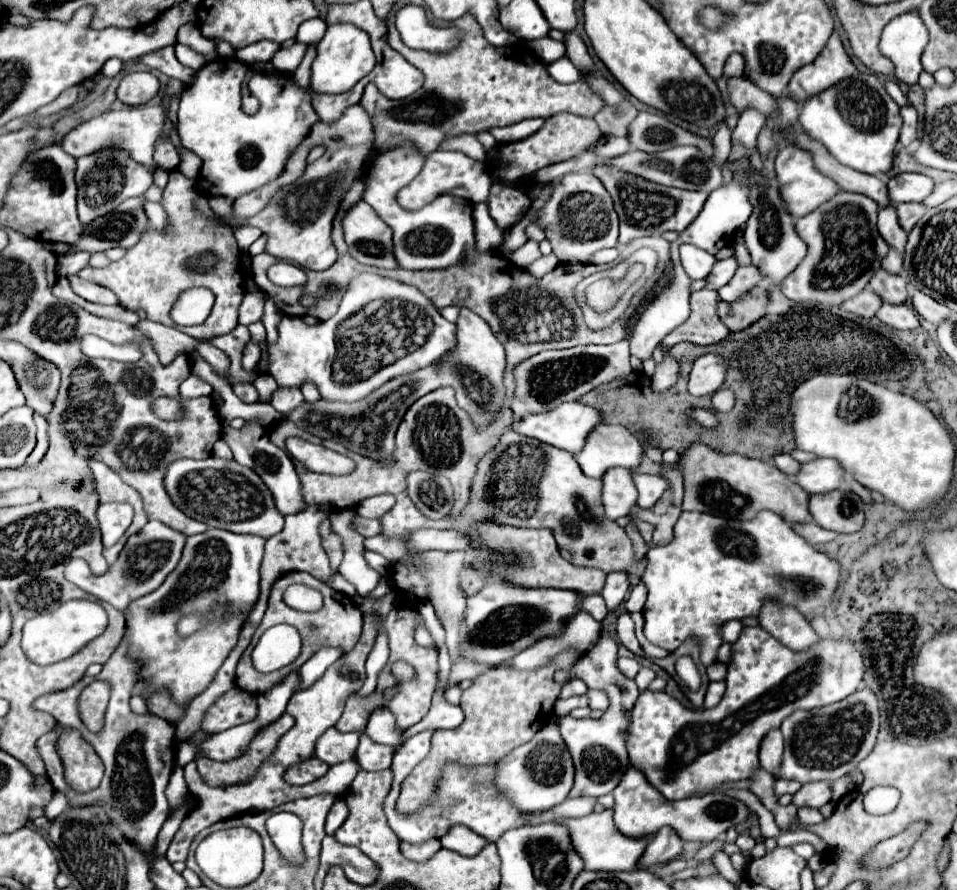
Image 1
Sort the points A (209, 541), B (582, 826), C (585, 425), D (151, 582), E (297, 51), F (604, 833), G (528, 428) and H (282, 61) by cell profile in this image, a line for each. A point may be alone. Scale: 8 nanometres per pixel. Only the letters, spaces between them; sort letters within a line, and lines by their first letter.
A
B F
C G
D
E H

